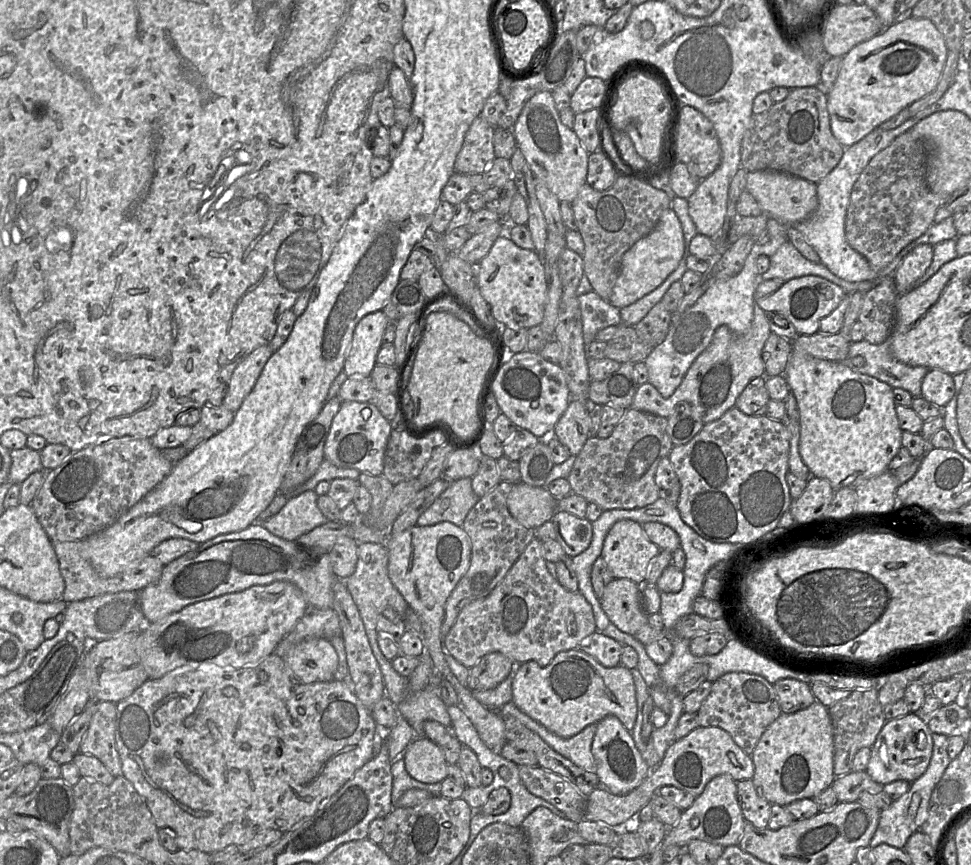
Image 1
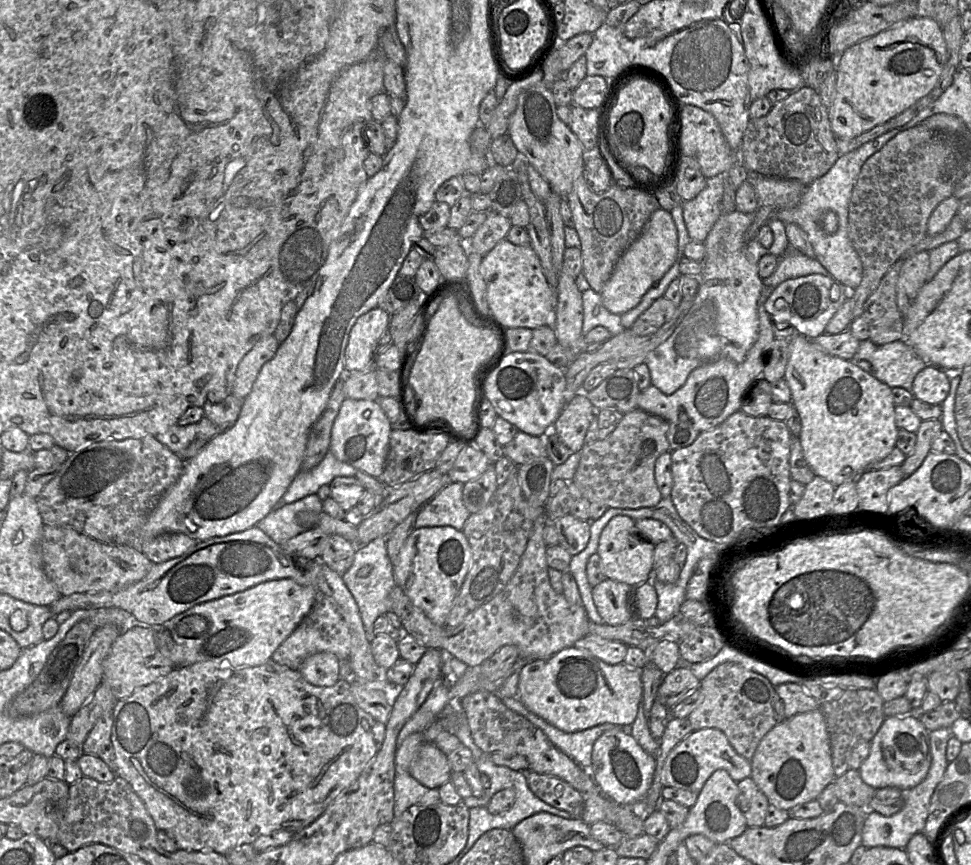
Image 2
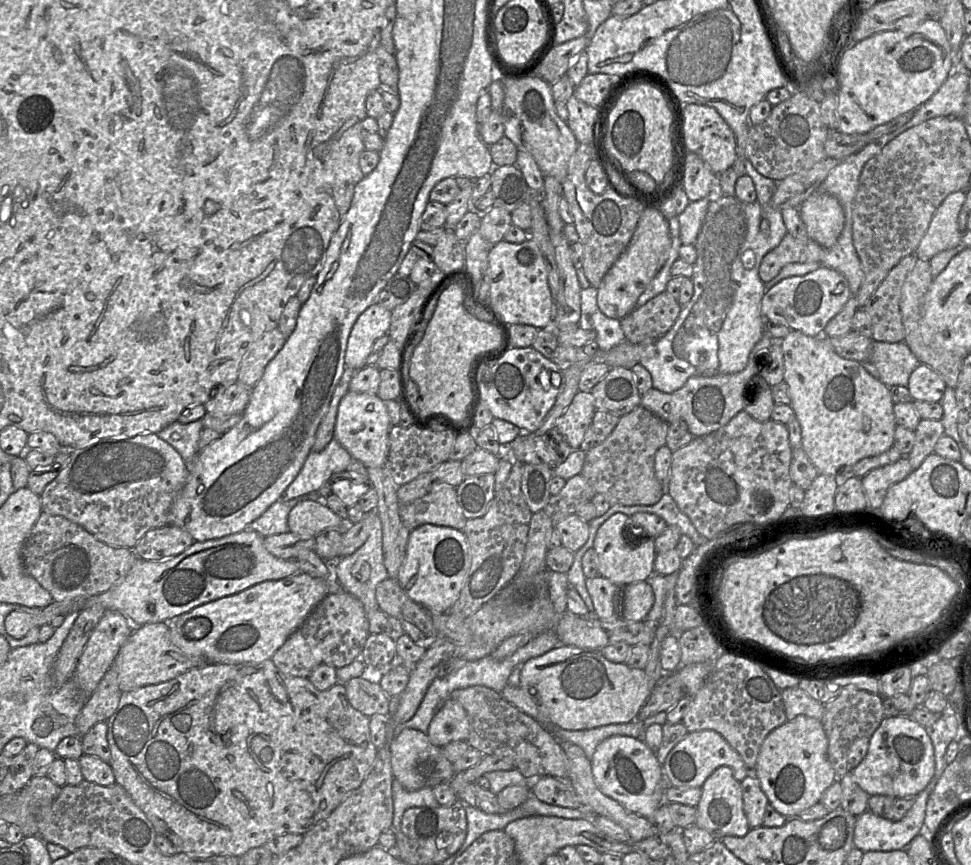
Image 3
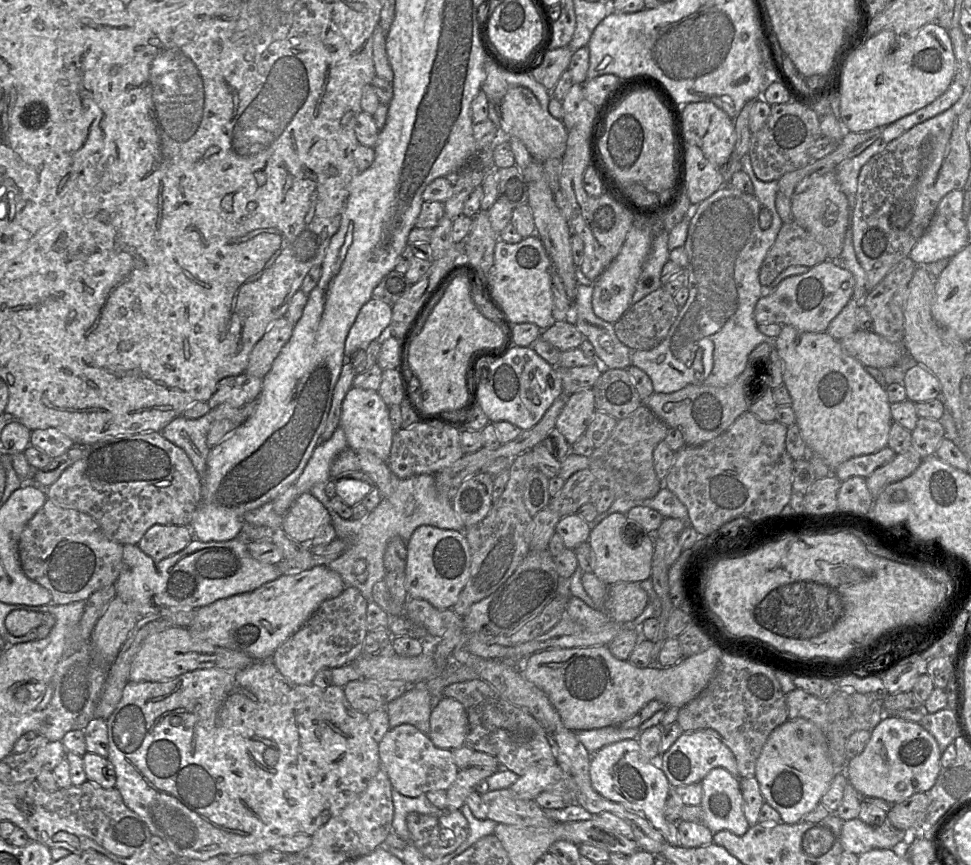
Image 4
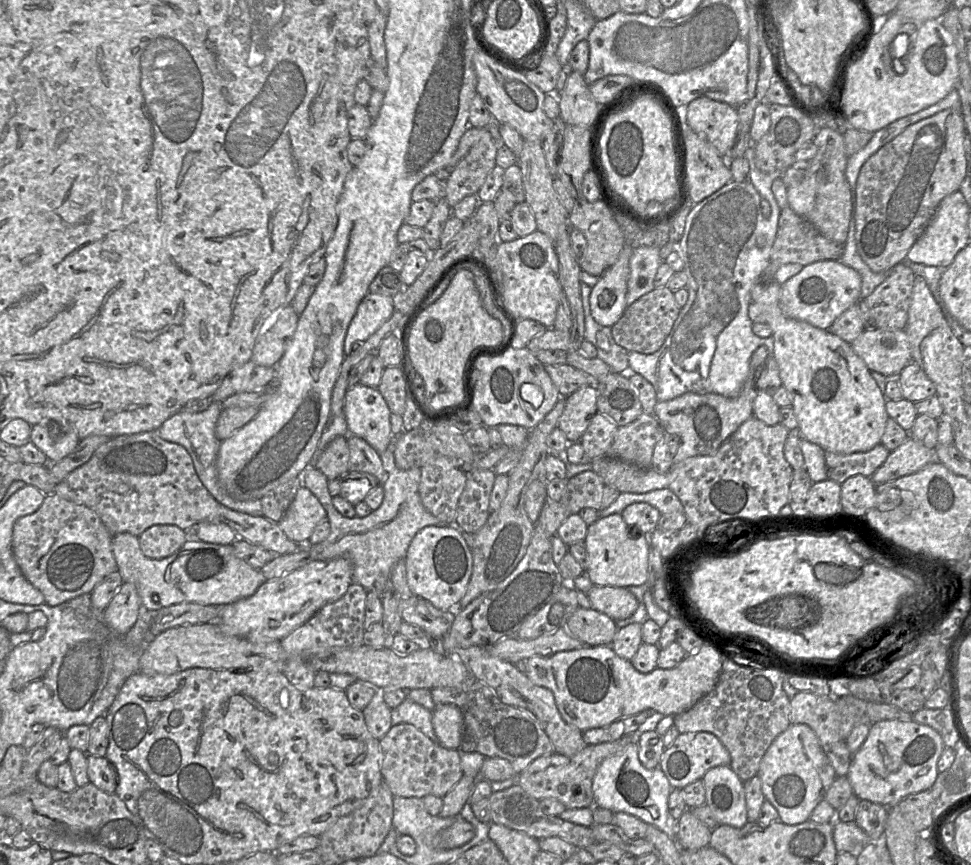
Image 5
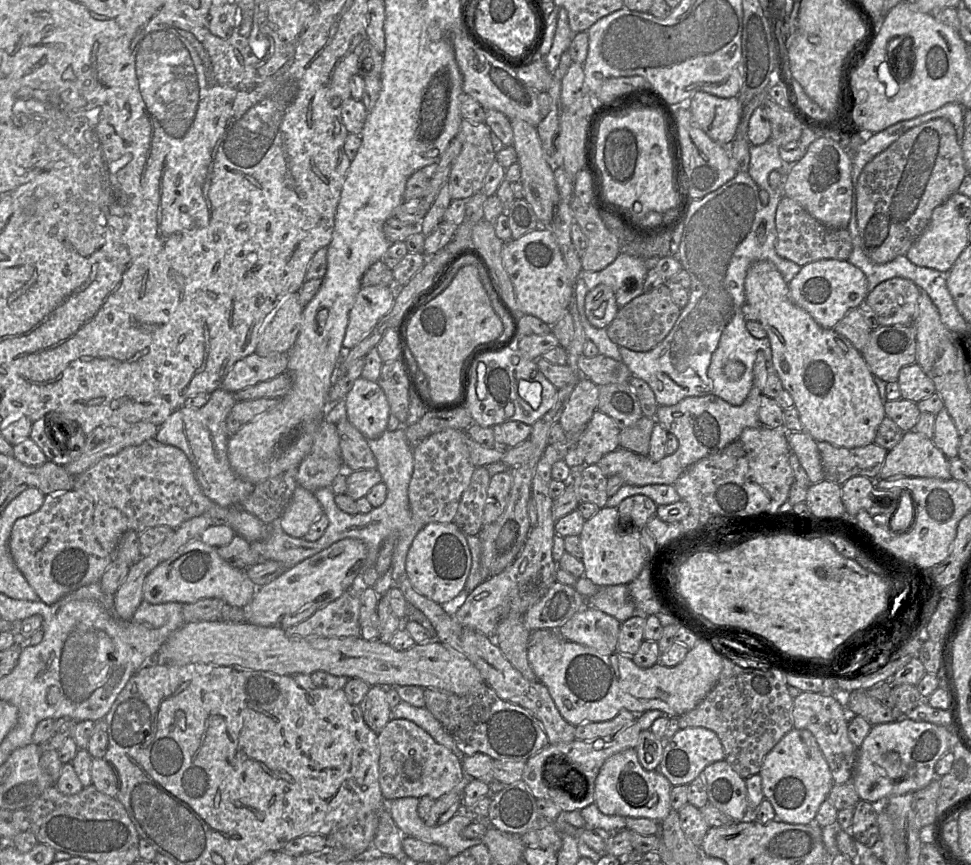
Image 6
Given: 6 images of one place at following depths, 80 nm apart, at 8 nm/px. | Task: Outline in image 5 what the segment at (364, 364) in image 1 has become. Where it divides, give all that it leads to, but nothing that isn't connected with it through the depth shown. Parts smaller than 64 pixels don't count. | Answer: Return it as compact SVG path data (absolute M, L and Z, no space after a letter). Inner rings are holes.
M369 292L360 302L344 340L344 354L358 349L395 311L393 297Z

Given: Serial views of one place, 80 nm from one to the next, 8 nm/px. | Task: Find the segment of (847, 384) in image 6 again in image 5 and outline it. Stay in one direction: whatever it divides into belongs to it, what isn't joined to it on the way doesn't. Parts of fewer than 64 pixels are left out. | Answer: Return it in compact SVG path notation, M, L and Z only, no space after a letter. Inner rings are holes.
M774 279L759 280L751 290L752 302L760 306L772 330L773 356L779 367L782 385L791 395L801 437L819 445L825 452L852 454L871 450L881 443L889 418L885 407L887 399L871 376L871 371L853 351L851 344L829 330L785 316L780 308L780 294L781 284Z

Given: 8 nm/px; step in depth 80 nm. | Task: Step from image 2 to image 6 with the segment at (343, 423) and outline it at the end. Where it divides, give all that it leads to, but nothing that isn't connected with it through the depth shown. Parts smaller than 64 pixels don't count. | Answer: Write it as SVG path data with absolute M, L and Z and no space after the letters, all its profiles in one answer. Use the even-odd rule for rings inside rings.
M359 377L344 400L348 421L366 439L378 438L387 430L390 406L377 382Z

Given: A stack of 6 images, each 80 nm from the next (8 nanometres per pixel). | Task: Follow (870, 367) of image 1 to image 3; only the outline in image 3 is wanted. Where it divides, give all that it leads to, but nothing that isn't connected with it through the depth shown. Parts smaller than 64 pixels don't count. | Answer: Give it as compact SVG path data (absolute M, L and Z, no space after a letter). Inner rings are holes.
M873 341L869 361L875 365L879 380L887 387L907 387L911 373L921 364L904 341Z

